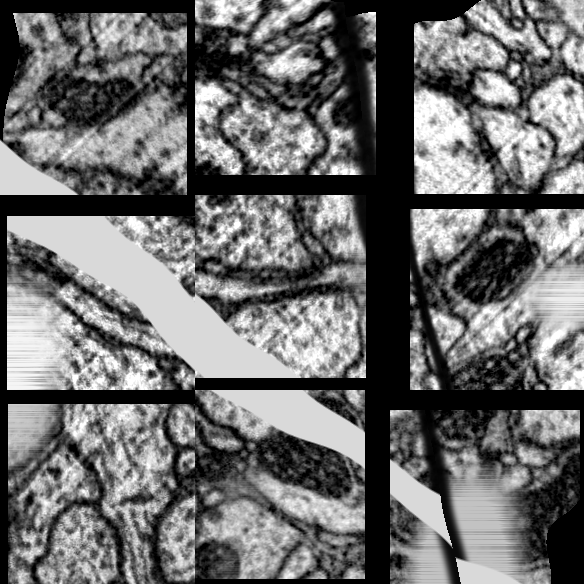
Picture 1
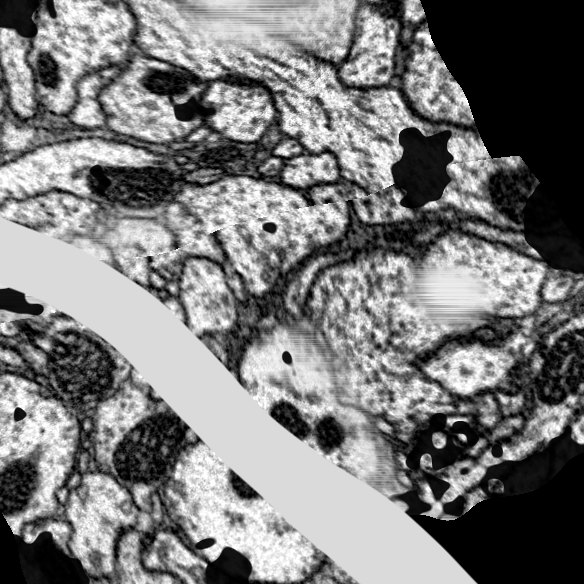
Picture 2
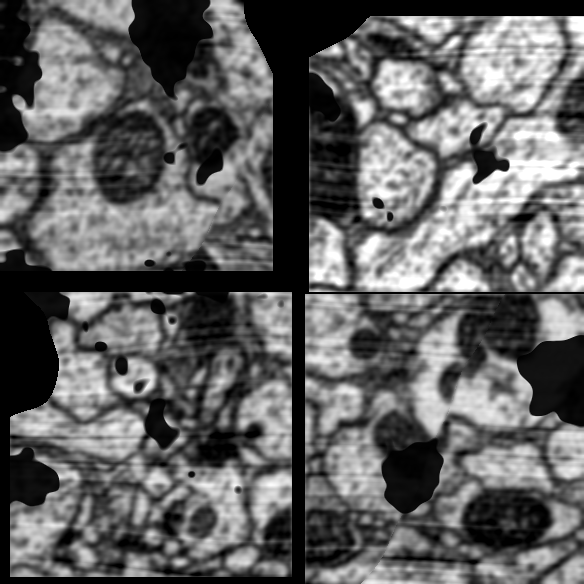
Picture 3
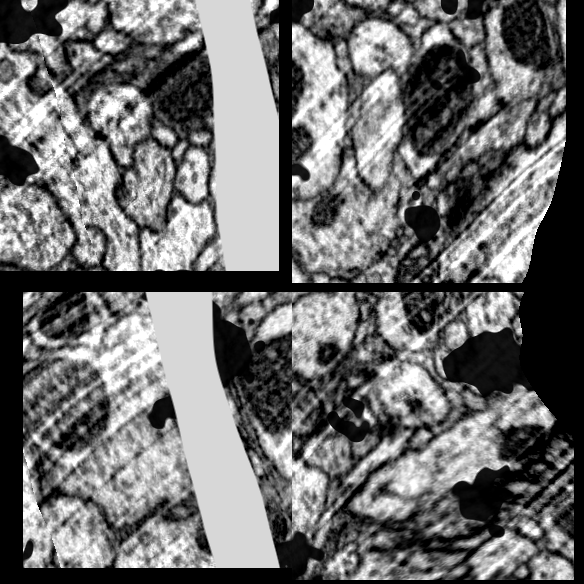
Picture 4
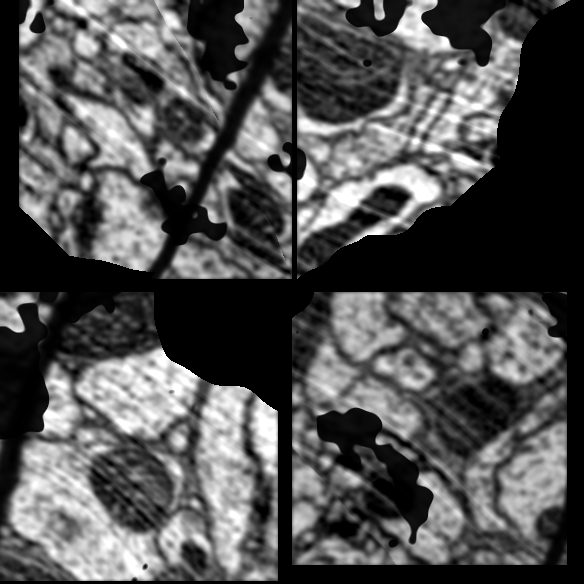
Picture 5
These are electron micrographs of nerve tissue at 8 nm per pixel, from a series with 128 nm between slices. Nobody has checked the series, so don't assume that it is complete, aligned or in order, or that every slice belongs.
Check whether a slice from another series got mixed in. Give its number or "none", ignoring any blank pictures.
none

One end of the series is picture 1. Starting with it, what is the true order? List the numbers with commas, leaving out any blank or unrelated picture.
1, 2, 3, 4, 5

